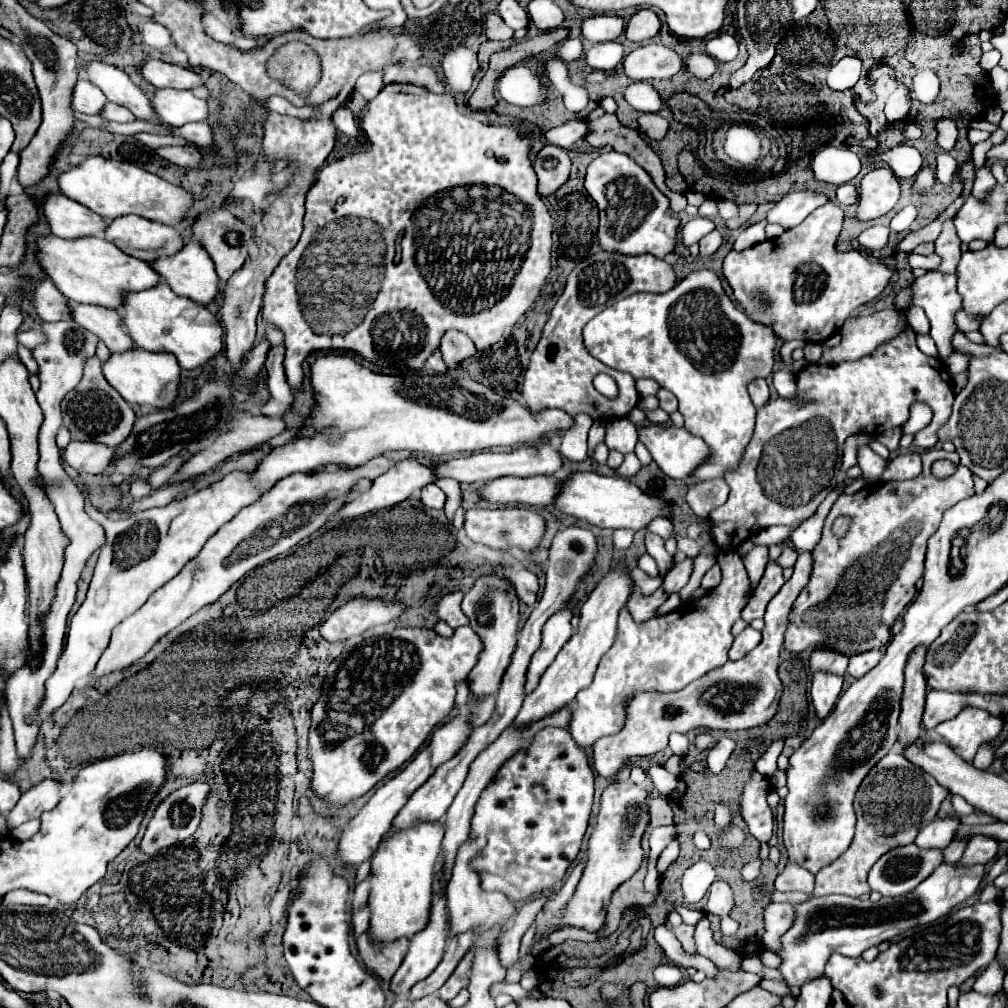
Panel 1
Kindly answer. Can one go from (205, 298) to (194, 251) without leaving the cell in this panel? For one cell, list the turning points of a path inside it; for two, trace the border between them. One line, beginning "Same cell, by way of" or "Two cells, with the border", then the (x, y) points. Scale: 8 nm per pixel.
Same cell, by way of (196, 275)

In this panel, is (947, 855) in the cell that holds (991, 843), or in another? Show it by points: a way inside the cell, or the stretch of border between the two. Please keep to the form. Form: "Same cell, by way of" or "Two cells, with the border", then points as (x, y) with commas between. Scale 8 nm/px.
Two cells, with the border (955, 864), (956, 861), (959, 861), (960, 857), (962, 857), (962, 853), (964, 852), (966, 843), (968, 842), (968, 837)

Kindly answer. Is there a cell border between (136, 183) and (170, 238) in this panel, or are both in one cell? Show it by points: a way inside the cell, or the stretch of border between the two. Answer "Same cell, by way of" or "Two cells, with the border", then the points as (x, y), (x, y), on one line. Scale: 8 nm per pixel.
Two cells, with the border (109, 222), (124, 215), (134, 214), (163, 223), (164, 225), (176, 227)

